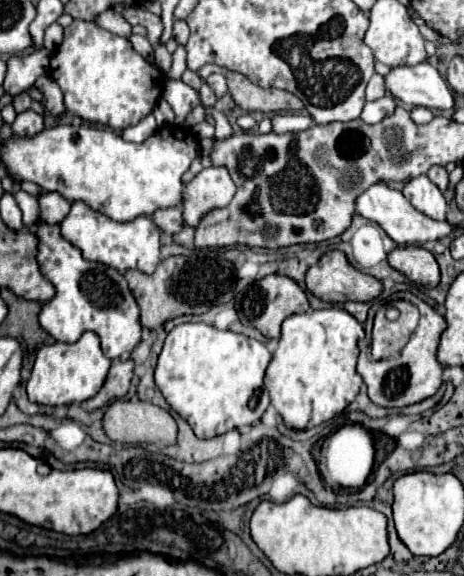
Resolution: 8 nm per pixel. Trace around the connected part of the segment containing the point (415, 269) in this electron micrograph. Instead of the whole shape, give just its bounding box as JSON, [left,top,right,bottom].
[388,245,440,287]

